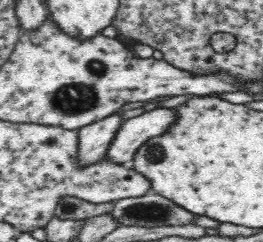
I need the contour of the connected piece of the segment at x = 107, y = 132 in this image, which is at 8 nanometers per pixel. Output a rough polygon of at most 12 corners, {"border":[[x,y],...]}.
{"border":[[110,115],[78,129],[76,161],[104,161],[122,121]]}

